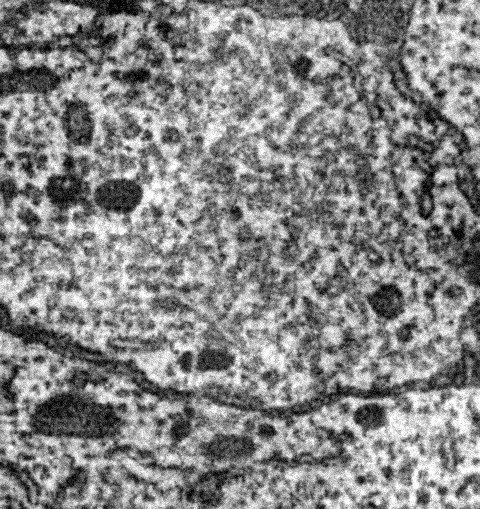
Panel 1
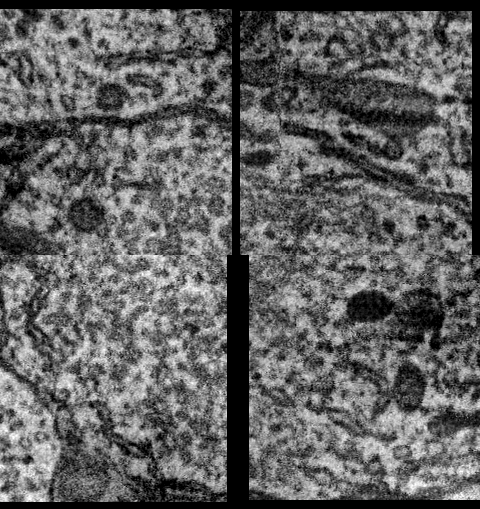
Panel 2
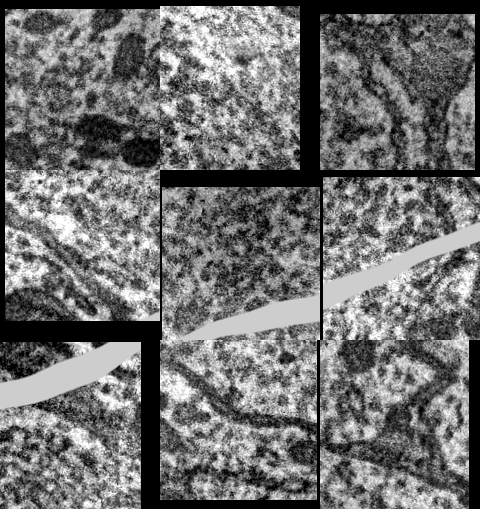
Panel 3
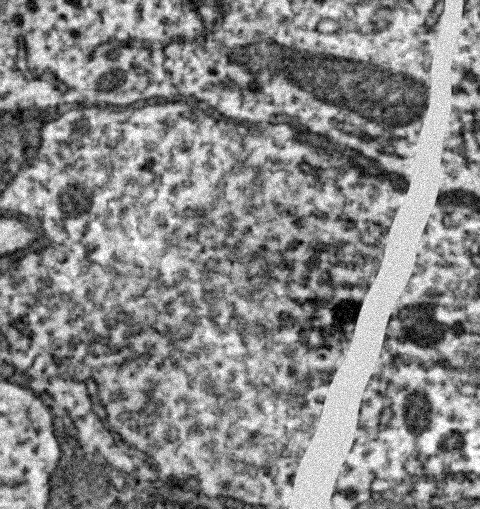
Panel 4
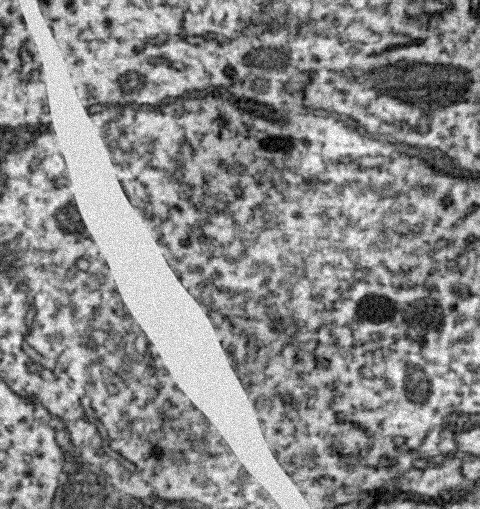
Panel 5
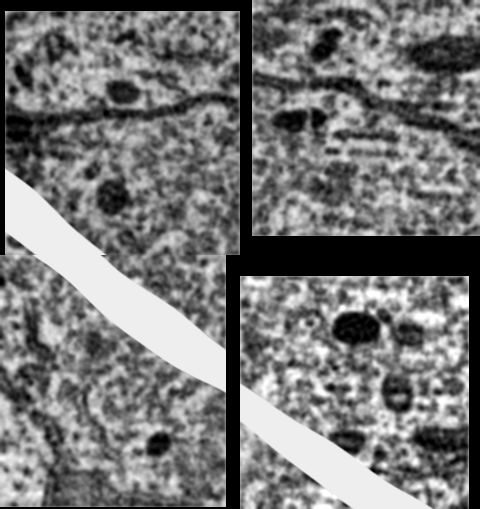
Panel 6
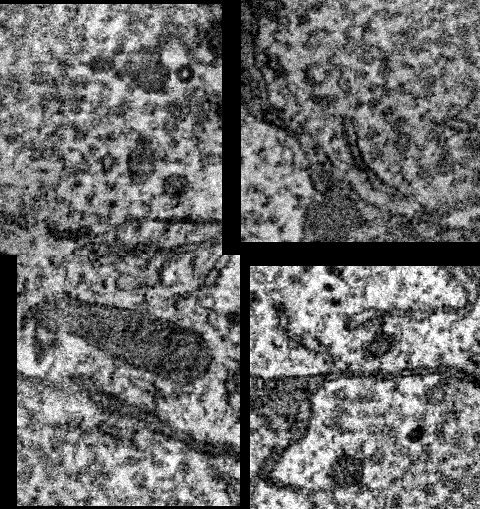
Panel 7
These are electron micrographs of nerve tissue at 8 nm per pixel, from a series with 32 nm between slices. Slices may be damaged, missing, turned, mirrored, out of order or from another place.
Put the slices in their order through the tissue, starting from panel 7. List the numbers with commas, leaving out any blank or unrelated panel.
7, 4, 3, 2, 5, 1, 6

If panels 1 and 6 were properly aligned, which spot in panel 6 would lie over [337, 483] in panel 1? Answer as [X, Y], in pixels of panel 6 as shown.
[155, 31]

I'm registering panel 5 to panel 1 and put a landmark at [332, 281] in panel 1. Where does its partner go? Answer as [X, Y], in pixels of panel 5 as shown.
[165, 218]

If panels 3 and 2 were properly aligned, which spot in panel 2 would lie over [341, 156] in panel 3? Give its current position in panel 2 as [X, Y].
[153, 379]

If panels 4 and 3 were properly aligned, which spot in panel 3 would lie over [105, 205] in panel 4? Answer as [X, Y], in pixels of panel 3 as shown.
[330, 341]

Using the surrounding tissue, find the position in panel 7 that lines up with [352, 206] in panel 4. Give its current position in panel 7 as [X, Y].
[146, 462]

